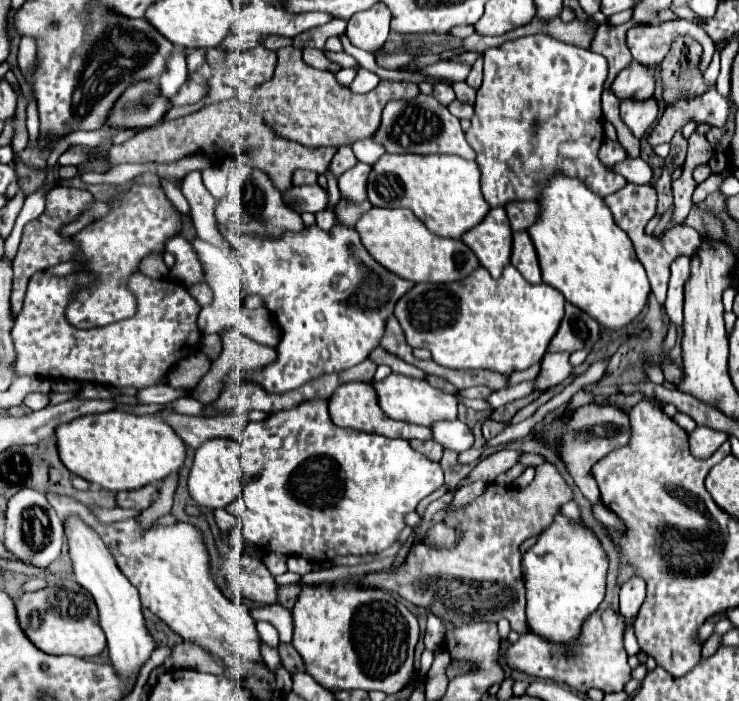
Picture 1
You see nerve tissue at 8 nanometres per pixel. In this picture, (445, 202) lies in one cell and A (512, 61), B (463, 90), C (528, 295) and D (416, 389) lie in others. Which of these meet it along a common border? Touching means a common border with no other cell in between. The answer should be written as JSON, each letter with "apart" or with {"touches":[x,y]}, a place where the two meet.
{"A":{"touches":[480,184]},"B":"apart","C":"apart","D":"apart"}

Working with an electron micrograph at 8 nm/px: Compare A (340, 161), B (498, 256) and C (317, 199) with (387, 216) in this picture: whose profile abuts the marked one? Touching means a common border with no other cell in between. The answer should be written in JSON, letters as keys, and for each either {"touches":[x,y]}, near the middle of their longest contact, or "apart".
{"A":"apart","B":{"touches":[472,251]},"C":"apart"}

